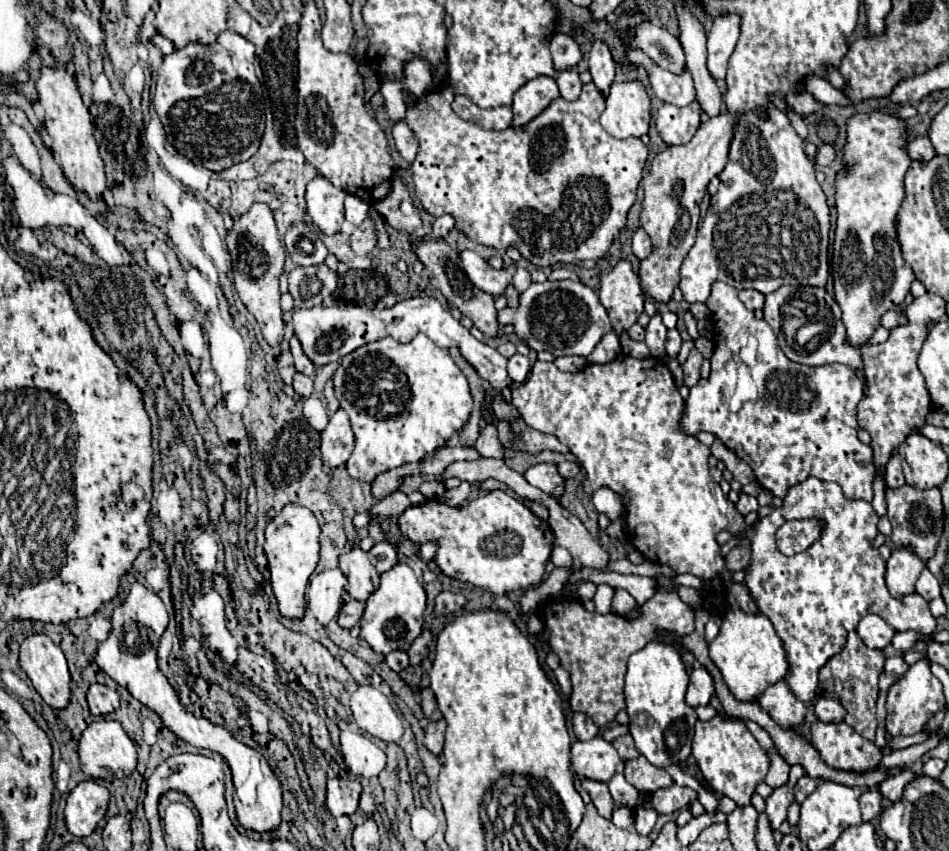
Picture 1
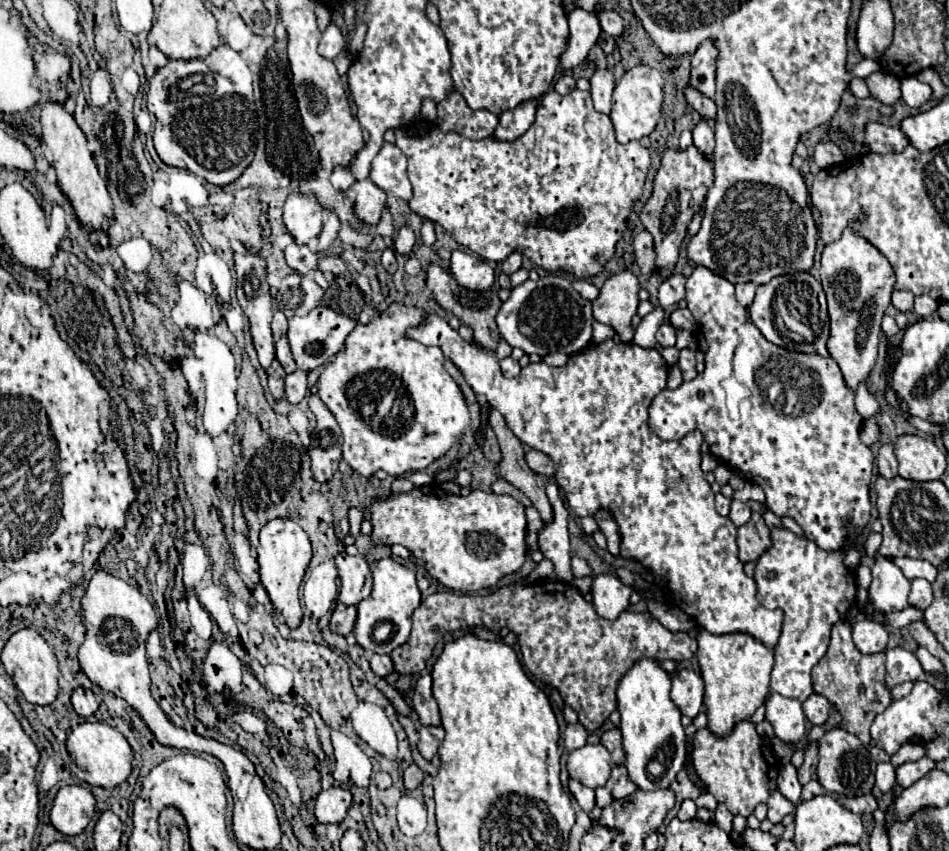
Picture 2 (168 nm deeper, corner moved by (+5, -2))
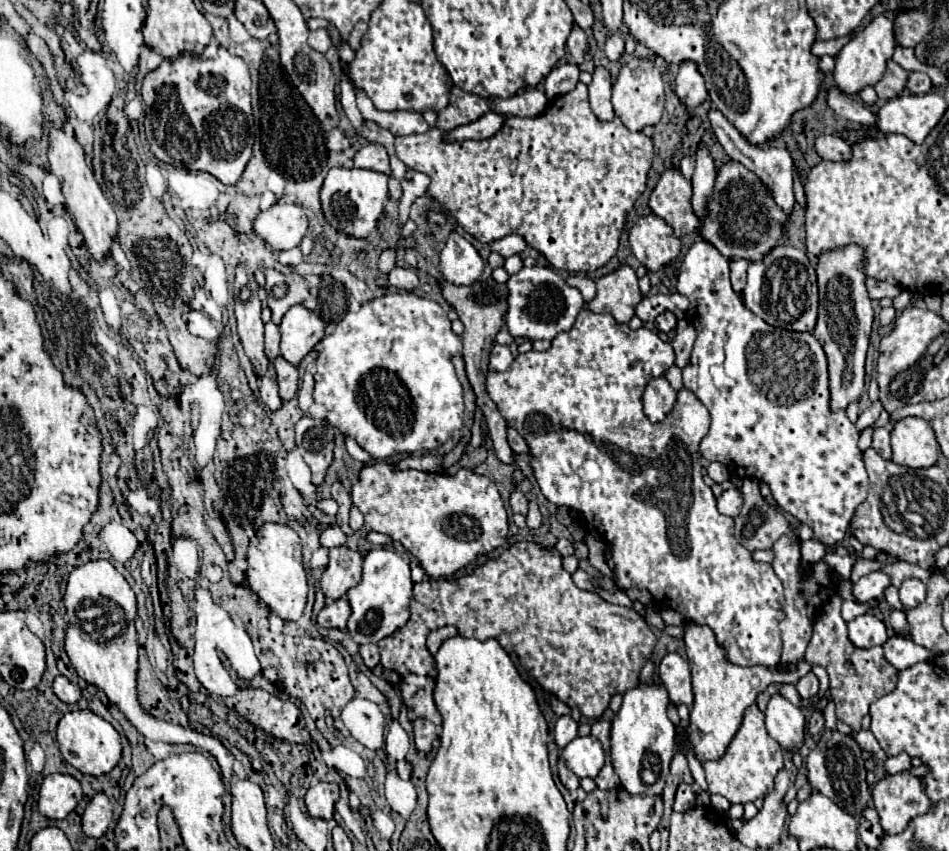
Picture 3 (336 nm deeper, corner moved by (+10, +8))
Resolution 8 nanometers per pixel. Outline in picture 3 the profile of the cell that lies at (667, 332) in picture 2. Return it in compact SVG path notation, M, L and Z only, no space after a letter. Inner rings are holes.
M664 312L664 314L660 314L660 316L654 320L654 326L656 326L656 330L660 330L660 332L670 332L670 330L676 326L676 316L674 316L672 312Z

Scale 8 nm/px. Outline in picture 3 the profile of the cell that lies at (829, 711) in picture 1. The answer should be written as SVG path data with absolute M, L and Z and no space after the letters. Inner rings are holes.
M808 672L806 676L802 676L800 680L798 680L798 684L796 684L796 690L798 690L798 694L800 694L800 698L808 704L816 694L818 694L818 686L820 686L820 682L818 682L818 678L812 674L812 672Z

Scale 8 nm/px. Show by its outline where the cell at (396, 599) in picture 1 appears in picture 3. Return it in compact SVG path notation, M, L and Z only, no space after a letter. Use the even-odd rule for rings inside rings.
M374 548L364 558L364 574L358 586L348 590L348 602L352 606L352 614L348 618L348 632L358 644L380 642L382 638L390 636L394 630L402 628L408 618L408 606L412 598L412 580L410 580L410 566L388 548Z

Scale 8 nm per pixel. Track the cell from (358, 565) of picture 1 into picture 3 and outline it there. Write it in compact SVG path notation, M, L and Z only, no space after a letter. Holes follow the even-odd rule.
M348 546L330 548L330 564L326 566L320 584L326 598L338 600L346 596L362 580L362 556Z

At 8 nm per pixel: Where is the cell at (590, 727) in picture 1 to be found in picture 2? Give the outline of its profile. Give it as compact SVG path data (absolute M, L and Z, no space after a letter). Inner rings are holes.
M569 724L563 734L563 742L565 742L567 752L573 752L587 742L587 730L581 724Z

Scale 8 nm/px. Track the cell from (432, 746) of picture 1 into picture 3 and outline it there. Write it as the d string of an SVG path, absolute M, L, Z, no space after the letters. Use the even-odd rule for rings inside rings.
M418 718L414 720L414 742L416 742L416 748L420 752L430 752L432 750L432 742L438 738L438 726L424 720L424 718Z

